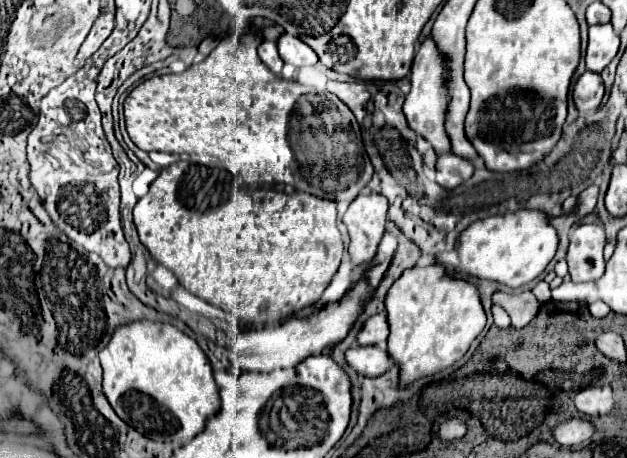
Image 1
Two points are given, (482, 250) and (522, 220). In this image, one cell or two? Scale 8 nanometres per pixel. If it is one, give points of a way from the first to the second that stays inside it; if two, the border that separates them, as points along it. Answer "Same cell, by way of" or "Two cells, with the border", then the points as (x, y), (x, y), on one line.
Same cell, by way of (516, 239)

